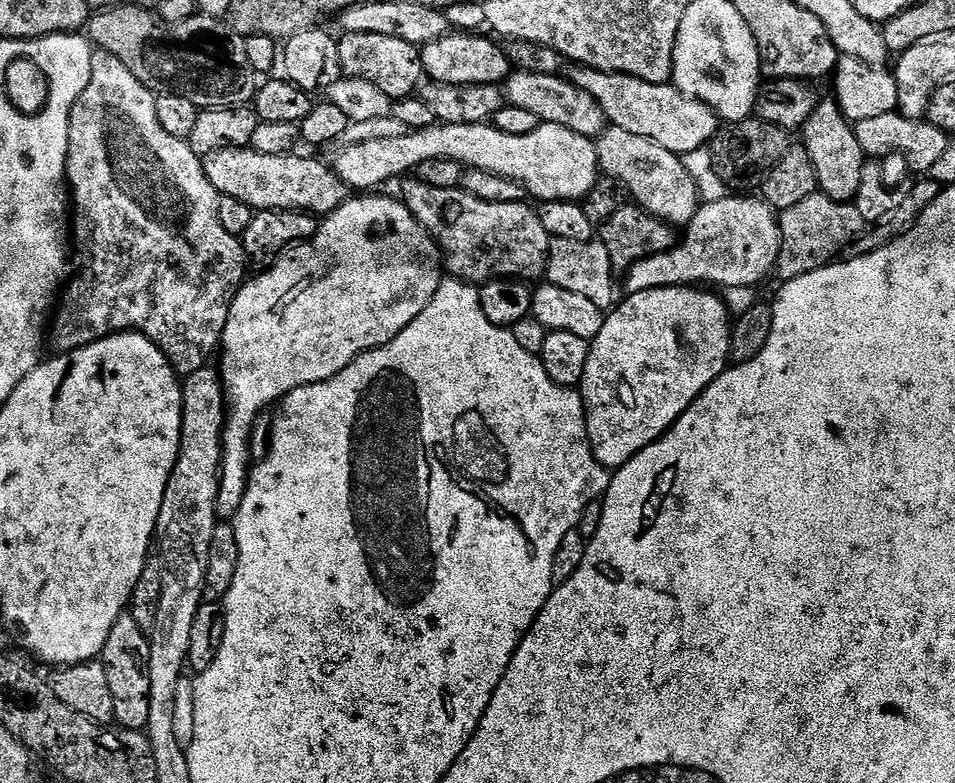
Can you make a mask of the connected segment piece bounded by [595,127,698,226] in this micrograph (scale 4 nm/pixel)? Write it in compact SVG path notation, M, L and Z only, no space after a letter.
M609 127L608 132L599 133L600 140L595 141L596 153L600 159L600 167L609 177L619 178L628 188L631 199L639 207L646 209L649 214L656 216L666 224L687 226L692 223L698 209L698 193L694 178L686 170L683 159L676 153L658 146L650 138L630 134L621 128Z

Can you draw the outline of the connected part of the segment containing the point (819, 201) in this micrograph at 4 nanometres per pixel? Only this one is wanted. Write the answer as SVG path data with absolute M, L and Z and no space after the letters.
M817 191L810 198L802 198L798 206L790 206L779 213L780 221L780 253L776 259L775 275L780 275L781 281L793 280L802 274L810 274L819 268L825 268L828 264L833 263L841 254L853 247L856 241L864 235L866 223L862 214L857 210L855 203L843 204L834 202L834 198L824 195L823 192Z

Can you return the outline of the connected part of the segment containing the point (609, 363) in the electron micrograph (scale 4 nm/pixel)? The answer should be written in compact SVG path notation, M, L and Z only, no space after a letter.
M696 286L634 292L605 315L602 330L590 342L586 370L578 385L588 419L588 440L604 468L621 468L634 454L660 439L729 367L733 321L730 316L728 320L727 306L708 292Z

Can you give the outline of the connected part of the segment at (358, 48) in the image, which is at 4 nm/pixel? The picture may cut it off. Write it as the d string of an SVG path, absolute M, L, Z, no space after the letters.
M344 34L338 40L338 54L345 77L374 82L382 94L393 98L411 97L426 80L420 48L402 42L402 38L386 38L386 34Z

